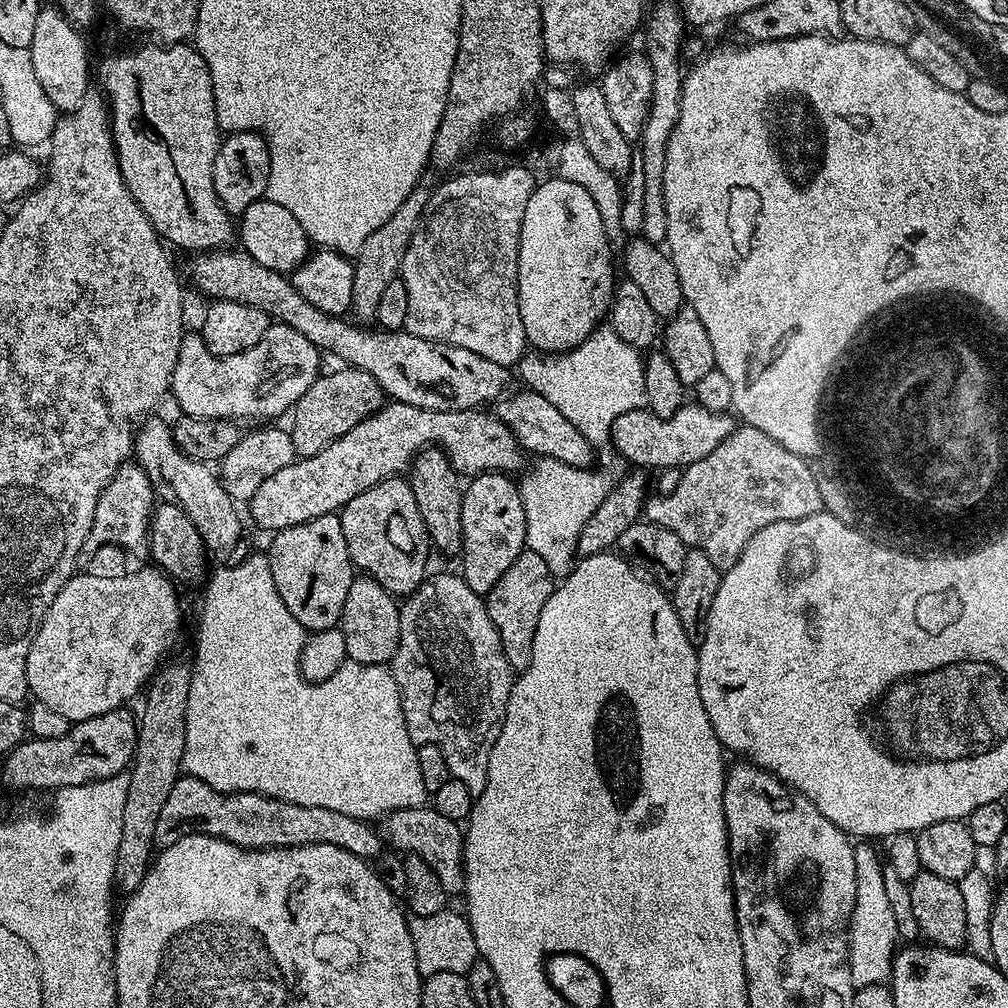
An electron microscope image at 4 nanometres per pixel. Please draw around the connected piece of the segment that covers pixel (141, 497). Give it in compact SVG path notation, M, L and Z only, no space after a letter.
M125 462L99 495L94 508L94 520L91 522L86 542L83 543L81 555L87 558L94 555L102 546L116 544L136 558L144 558L148 553L148 526L155 504L155 489L147 474L138 464Z

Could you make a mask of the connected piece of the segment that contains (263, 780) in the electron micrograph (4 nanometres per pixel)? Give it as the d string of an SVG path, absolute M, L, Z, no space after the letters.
M251 553L247 555L243 561L234 565L221 565L217 567L217 571L209 575L207 581L207 588L204 592L204 613L200 616L200 633L196 636L196 660L192 664L192 681L190 682L190 698L186 706L186 746L184 747L183 771L187 775L198 778L202 782L206 782L218 792L257 792L263 796L270 798L278 798L286 802L294 802L298 806L322 806L322 810L338 810L338 814L350 814L351 816L358 816L362 820L369 822L375 821L377 818L383 818L390 812L397 812L398 810L406 810L407 808L423 808L426 801L429 799L430 793L426 790L426 786L422 786L422 774L418 770L418 754L416 753L417 745L410 738L410 734L406 730L406 718L402 710L402 698L400 691L396 685L396 679L392 677L391 671L383 664L354 664L345 662L339 670L332 677L326 678L320 683L308 683L304 680L300 673L299 658L303 652L303 646L306 639L306 630L300 625L298 620L294 618L294 614L290 614L290 610L286 610L286 602L282 602L282 598L278 594L276 585L274 585L273 575L270 574L270 566L268 557L265 553L260 554Z

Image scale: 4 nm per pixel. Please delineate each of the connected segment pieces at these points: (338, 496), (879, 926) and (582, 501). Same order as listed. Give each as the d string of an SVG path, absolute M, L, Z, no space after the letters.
M388 402L373 416L367 416L354 426L354 430L318 450L318 454L293 459L290 466L274 470L274 474L254 490L246 508L253 522L267 534L339 513L350 498L358 498L358 494L370 490L370 486L407 473L416 455L429 446L441 448L448 465L464 478L479 476L481 472L516 474L525 467L524 449L491 411L471 408L435 412Z
M860 842L855 845L854 870L858 890L852 911L852 920L848 924L848 965L852 975L853 989L887 985L892 974L892 957L898 951L898 937L894 913L890 898L886 894L884 882L885 861L871 848L871 843Z
M547 458L535 462L532 469L529 467L523 473L524 481L521 479L518 484L522 510L526 510L526 548L545 560L554 578L563 578L572 573L577 563L578 534L582 534L582 526L606 498L610 481L592 468L575 468Z

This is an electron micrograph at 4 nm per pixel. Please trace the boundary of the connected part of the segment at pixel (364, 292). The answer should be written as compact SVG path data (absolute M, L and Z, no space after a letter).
M418 186L406 198L406 202L402 202L402 206L398 206L398 210L394 210L394 214L390 214L387 222L382 222L382 226L378 226L378 230L374 230L374 234L370 234L370 238L366 238L366 242L362 242L362 250L358 250L358 254L354 257L352 269L354 270L354 294L352 295L353 313L357 312L361 316L361 321L371 321L378 310L378 298L386 290L386 286L390 286L390 282L397 280L400 274L400 267L406 258L406 250L412 241L412 235L420 228L420 221L424 219L424 213L428 210L429 189L424 186Z

